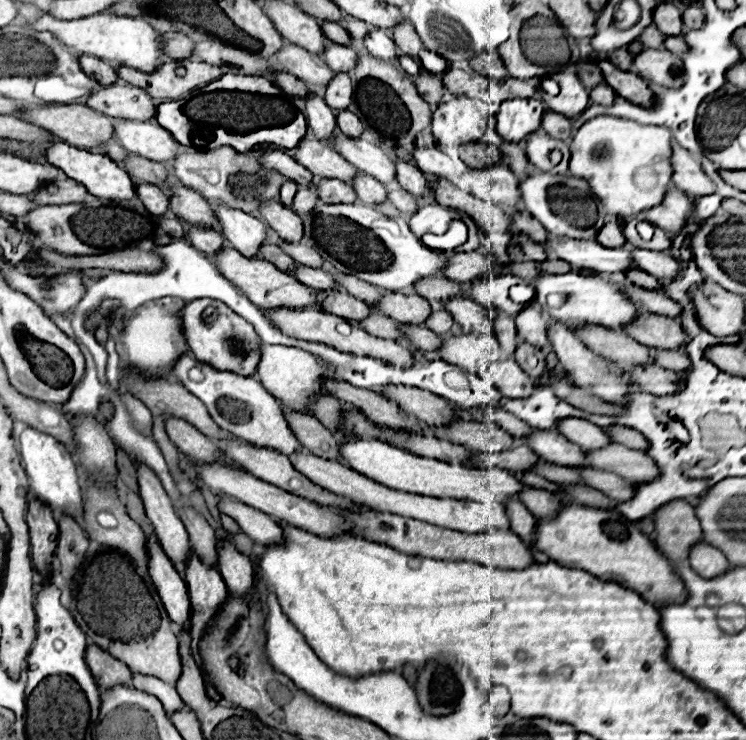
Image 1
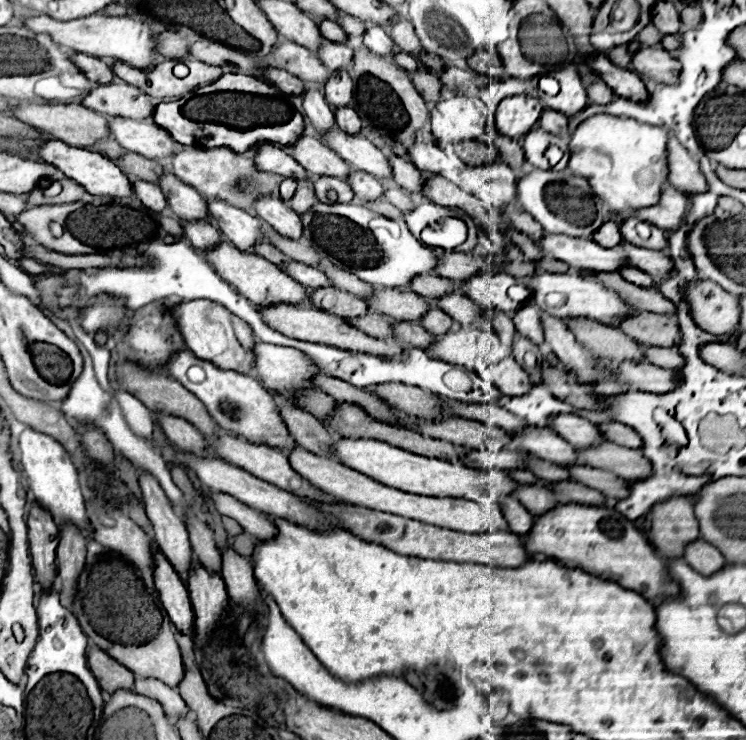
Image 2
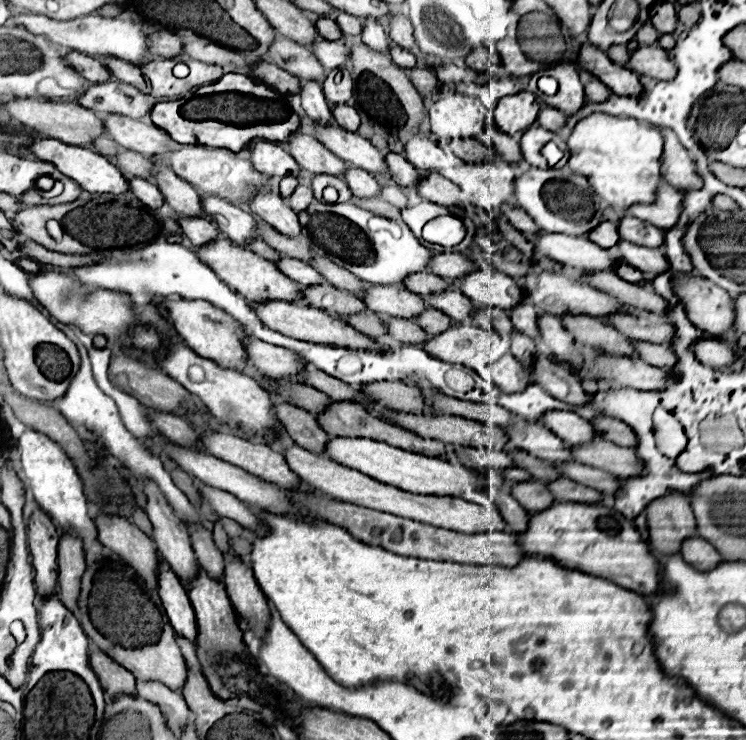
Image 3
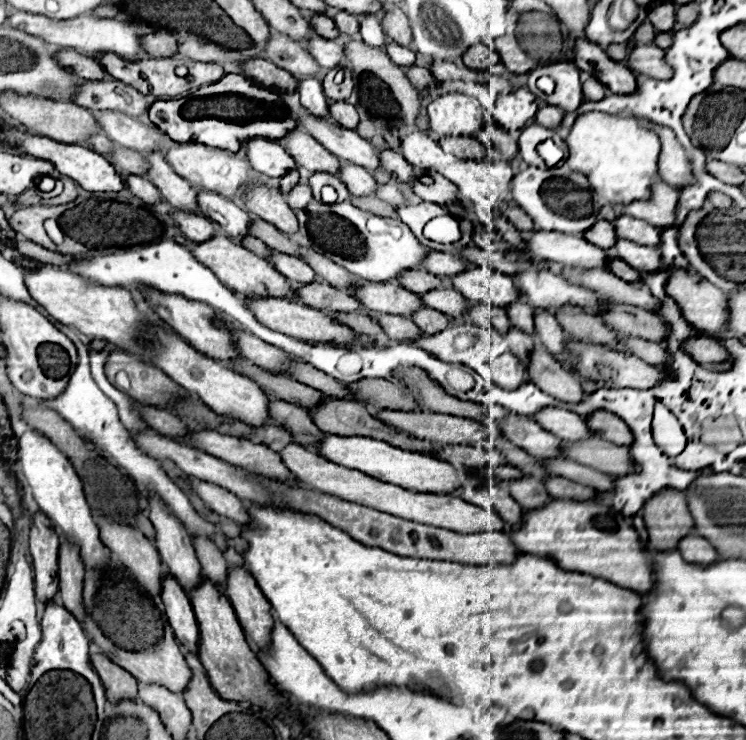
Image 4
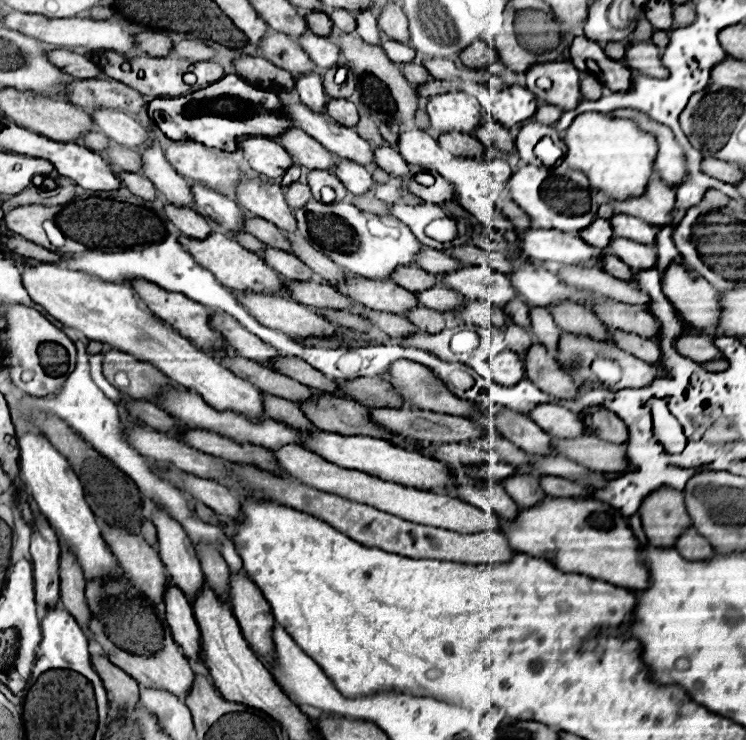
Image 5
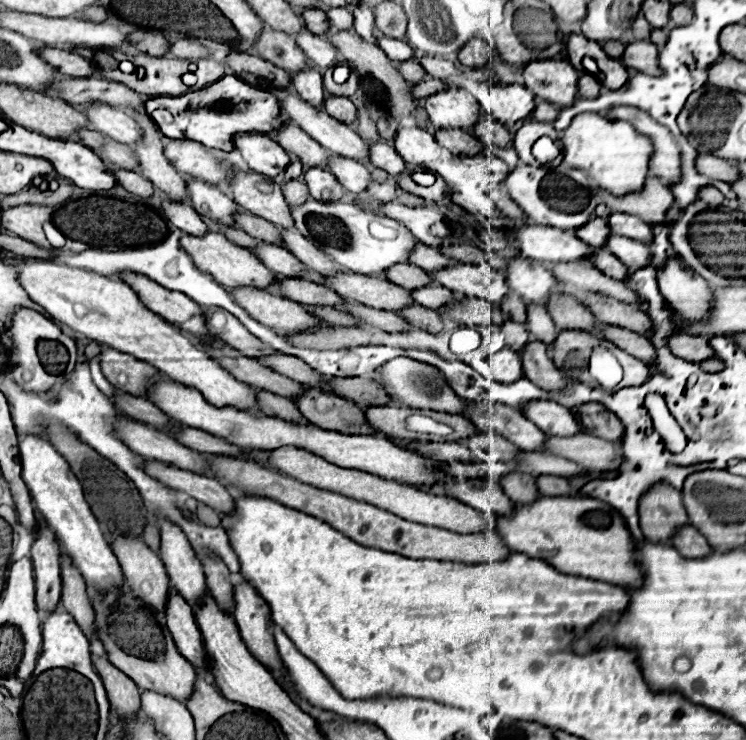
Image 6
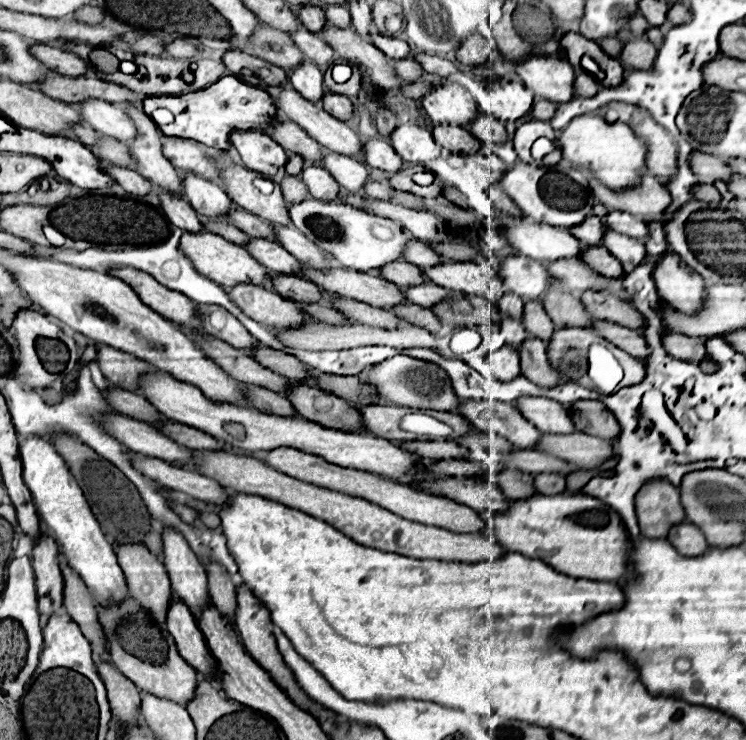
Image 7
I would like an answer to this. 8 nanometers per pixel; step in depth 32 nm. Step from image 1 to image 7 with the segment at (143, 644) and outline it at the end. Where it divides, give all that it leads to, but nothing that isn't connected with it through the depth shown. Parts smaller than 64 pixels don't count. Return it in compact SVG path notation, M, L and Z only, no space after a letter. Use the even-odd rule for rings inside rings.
M164 636L164 642L168 644L168 652L166 652L166 656L164 656L164 662L158 664L158 666L156 666L156 664L150 664L150 662L142 662L140 658L132 658L132 654L128 654L128 652L122 648L122 644L120 644L118 638L110 638L108 642L110 642L112 660L114 660L114 664L118 666L118 670L120 670L128 680L132 680L134 686L136 686L138 690L142 690L144 694L154 694L154 696L158 696L158 698L168 698L168 700L178 702L178 704L182 704L182 706L186 706L186 704L194 698L196 684L198 684L198 680L196 680L196 670L194 670L192 666L188 666L186 660L180 658L180 654L178 654L178 650L176 650L176 646L174 646L174 640L172 640L170 636Z

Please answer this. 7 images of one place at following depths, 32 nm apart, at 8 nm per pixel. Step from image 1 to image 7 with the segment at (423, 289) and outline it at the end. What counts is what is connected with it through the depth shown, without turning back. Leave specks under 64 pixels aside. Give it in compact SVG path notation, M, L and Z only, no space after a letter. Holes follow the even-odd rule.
M388 262L378 268L378 274L388 282L398 284L400 288L428 282L428 278L424 278L422 270L418 266L410 266L408 262Z

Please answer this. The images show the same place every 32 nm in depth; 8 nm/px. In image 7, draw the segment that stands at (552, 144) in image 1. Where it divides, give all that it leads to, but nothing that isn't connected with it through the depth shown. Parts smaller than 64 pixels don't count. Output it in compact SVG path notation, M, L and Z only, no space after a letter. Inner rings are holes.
M544 120L524 122L516 130L516 134L514 134L514 150L516 150L516 154L518 154L518 158L522 162L534 162L534 158L530 154L530 148L532 148L534 140L538 140L542 136L554 140L554 128L548 122L544 122Z

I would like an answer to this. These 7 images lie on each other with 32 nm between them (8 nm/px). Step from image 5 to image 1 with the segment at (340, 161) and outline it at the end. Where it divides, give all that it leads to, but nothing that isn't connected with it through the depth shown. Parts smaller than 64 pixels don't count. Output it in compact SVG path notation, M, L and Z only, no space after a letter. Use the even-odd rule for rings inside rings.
M362 172L356 174L352 184L354 184L354 192L358 194L358 200L362 204L376 204L376 202L386 200L386 194L388 194L386 186L382 186L376 178L372 178L368 174L362 174Z

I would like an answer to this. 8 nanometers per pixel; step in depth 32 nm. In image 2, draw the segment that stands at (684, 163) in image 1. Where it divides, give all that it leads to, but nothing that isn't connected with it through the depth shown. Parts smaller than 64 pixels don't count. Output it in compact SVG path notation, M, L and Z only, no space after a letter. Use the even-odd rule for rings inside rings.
M668 132L668 182L686 194L706 190L706 178L702 178L698 162L672 132Z

